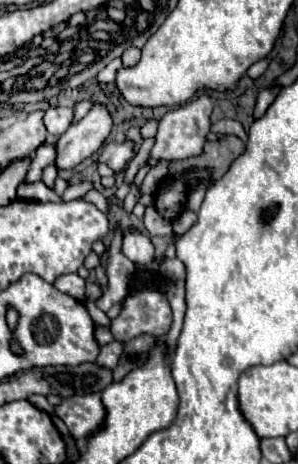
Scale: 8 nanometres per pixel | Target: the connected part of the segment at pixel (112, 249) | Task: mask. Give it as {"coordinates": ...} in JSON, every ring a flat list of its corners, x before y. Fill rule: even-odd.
{"coordinates":[[115,230,115,236,109,246,109,260,107,260,107,278,109,278,109,288,103,292,103,296,95,302,97,308,107,312,113,304,121,302,127,294,129,278,135,272,135,264,121,254,121,230]]}

